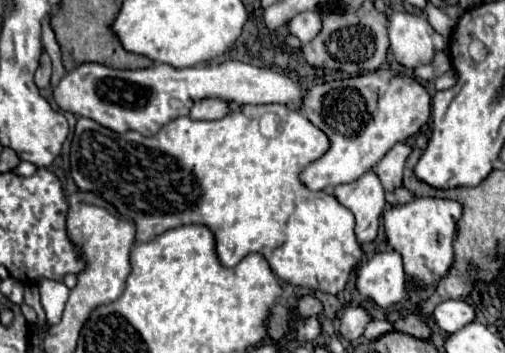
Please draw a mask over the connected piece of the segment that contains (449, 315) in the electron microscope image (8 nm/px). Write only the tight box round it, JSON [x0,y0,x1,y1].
[433,301,475,333]

